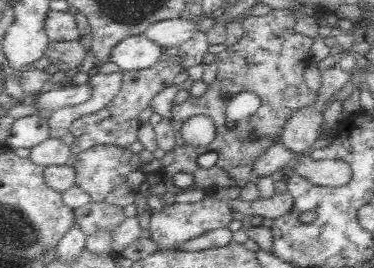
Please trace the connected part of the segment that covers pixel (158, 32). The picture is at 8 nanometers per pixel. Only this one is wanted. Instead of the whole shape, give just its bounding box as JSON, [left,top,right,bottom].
[145,19,196,48]

